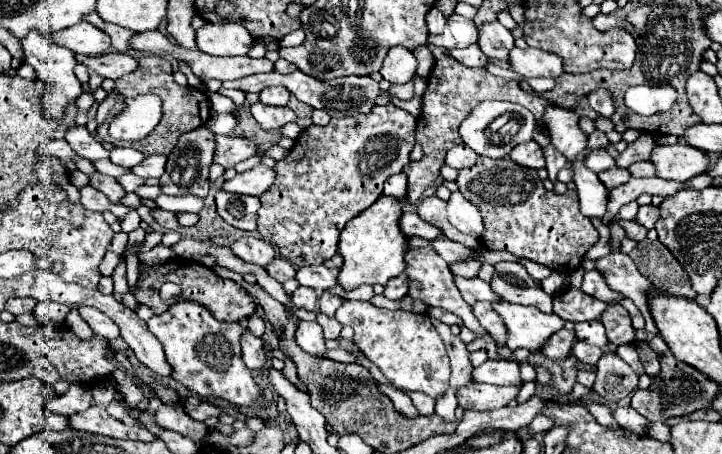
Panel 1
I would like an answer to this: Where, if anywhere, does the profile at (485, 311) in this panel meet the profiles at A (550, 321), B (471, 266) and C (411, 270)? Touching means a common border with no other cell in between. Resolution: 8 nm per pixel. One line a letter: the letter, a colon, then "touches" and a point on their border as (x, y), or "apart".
A: touches (503, 323)
B: apart
C: touches (478, 321)

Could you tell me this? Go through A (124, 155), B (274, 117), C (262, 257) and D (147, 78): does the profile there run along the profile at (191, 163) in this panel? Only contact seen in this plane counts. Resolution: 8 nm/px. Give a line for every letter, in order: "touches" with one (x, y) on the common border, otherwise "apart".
A: apart
B: apart
C: apart
D: touches (182, 135)

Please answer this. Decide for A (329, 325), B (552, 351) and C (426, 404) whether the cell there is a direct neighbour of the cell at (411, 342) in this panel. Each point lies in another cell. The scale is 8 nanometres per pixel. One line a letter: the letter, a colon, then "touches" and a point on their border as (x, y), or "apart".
A: touches (338, 321)
B: apart
C: touches (419, 391)

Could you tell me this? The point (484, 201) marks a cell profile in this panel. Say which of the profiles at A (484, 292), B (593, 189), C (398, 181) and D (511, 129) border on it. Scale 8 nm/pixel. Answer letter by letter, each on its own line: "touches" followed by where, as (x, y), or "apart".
A: apart
B: touches (579, 206)
C: apart
D: touches (493, 158)

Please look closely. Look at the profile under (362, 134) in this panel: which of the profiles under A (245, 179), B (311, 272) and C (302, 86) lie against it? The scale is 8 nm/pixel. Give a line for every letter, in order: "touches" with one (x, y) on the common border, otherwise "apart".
A: touches (271, 184)
B: touches (310, 265)
C: touches (354, 115)

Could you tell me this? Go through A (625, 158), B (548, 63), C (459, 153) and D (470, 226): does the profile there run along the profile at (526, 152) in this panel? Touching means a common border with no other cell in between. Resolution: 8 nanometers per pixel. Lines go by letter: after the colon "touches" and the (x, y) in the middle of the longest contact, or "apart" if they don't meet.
A: apart
B: apart
C: apart
D: apart

